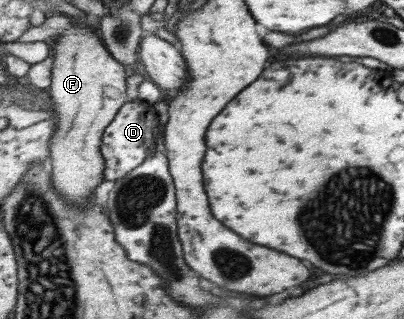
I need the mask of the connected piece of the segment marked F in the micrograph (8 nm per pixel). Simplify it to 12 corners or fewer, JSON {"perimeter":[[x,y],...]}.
{"perimeter":[[96,26],[51,40],[51,181],[71,205],[105,179],[126,67]]}

